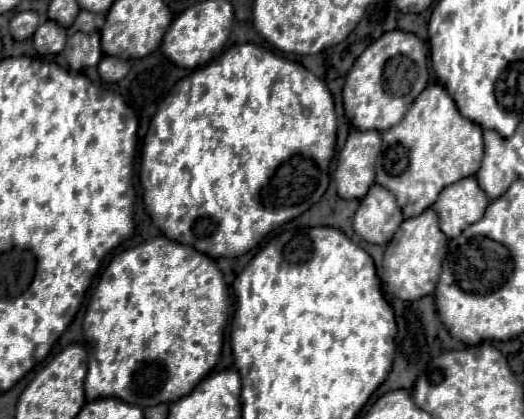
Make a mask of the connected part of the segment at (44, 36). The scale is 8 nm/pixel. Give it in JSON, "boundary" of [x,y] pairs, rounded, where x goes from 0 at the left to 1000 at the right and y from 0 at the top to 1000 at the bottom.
{"boundary":[[[86,50],[67,74],[63,107],[74,131],[109,131],[124,112],[124,69],[113,55]]]}

